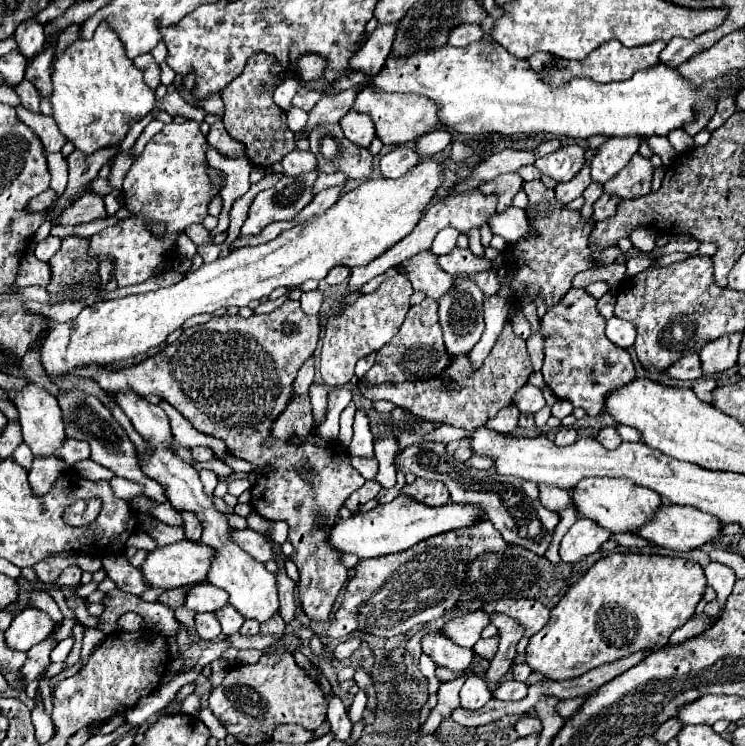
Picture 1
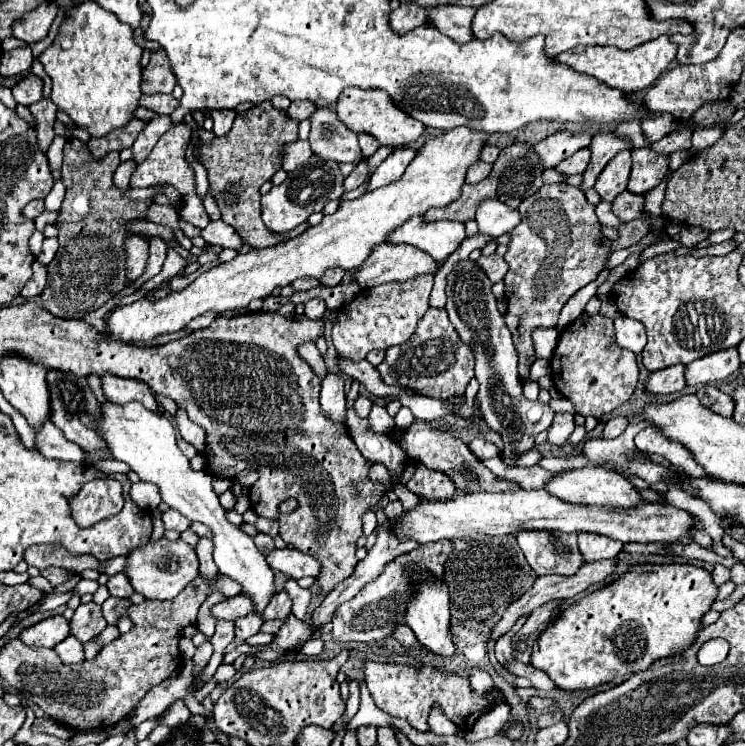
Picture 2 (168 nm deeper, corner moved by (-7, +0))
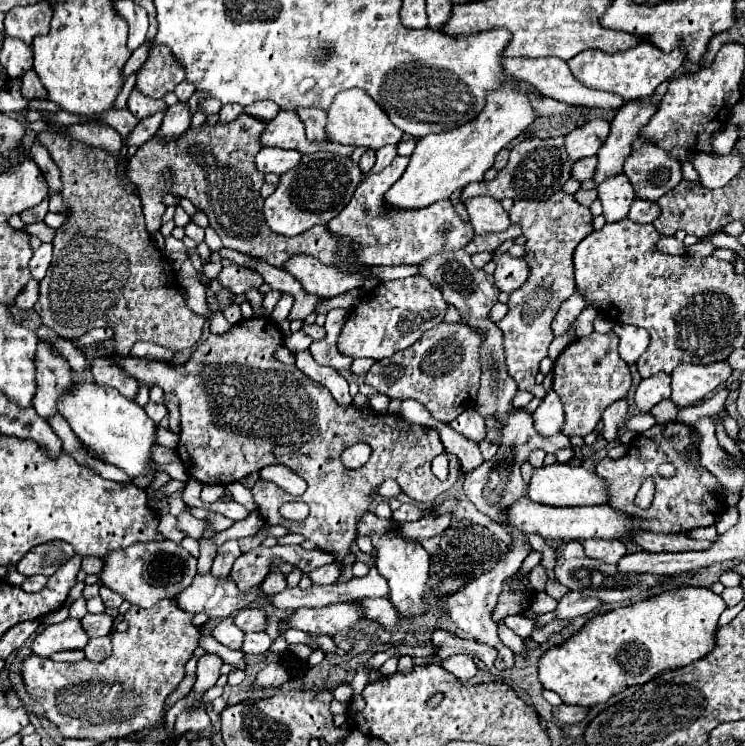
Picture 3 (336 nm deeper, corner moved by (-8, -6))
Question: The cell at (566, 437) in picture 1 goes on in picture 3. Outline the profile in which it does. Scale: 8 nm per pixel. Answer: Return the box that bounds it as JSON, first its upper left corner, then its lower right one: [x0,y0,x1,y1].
[534,389,564,437]

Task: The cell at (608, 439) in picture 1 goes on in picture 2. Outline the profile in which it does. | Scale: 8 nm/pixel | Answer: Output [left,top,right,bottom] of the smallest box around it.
[603,415,629,439]

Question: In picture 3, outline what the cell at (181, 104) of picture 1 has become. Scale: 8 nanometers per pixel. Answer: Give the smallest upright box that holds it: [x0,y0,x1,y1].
[128,89,168,119]

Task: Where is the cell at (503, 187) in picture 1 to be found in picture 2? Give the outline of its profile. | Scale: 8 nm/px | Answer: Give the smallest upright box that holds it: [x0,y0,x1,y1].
[465,161,492,184]

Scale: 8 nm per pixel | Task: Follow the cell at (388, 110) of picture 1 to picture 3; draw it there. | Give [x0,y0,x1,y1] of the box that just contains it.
[326,89,404,151]

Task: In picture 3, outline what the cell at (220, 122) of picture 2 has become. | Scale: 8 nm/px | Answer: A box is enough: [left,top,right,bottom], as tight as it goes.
[220,105,244,123]

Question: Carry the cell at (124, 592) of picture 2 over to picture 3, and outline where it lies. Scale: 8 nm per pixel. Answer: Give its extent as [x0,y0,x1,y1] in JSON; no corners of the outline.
[100,585,124,609]

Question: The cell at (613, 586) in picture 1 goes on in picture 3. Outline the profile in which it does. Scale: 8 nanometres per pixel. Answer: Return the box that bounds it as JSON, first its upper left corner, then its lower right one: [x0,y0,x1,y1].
[540,585,724,707]

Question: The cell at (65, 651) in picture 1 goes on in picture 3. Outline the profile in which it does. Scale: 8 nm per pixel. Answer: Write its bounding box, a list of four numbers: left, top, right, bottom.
[52,649,84,663]

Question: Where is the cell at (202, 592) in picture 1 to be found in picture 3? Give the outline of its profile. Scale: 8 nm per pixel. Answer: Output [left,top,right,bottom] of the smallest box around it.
[234,607,266,633]

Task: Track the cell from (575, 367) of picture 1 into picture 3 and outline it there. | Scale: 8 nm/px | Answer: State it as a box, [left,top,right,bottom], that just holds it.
[554,333,632,435]

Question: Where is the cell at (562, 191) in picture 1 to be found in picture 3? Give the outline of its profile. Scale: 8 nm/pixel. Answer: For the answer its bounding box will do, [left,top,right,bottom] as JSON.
[594,99,656,183]

